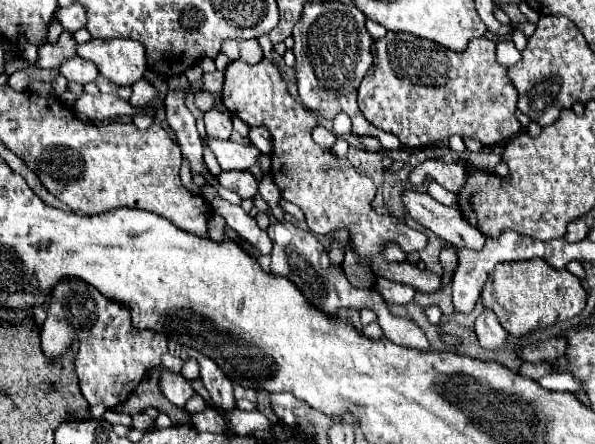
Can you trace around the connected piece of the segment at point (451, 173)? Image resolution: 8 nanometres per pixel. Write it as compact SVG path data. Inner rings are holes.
M425 160L423 164L415 166L409 182L415 188L419 188L425 184L427 178L433 178L449 192L459 192L463 182L465 182L465 176L467 176L467 172L463 168L459 168L459 164L447 164L441 160Z

